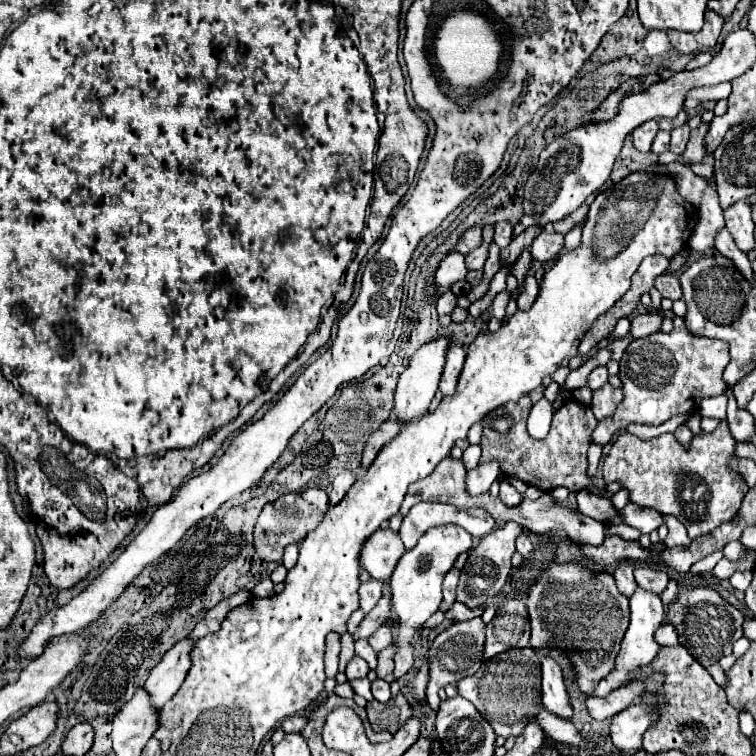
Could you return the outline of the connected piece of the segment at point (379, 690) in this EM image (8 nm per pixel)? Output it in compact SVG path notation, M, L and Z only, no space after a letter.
M375 679L375 681L371 683L371 693L373 693L373 697L375 697L377 701L383 701L383 703L387 703L387 701L391 699L389 685L387 685L387 683L383 683L381 679Z

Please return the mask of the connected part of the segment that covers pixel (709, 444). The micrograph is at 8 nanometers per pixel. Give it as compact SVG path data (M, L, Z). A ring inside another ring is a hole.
M721 421L711 433L693 435L687 449L673 433L663 433L649 441L623 433L613 441L603 461L603 477L605 483L621 483L621 487L629 491L631 503L651 507L661 515L677 517L687 527L689 537L697 539L733 519L749 489L739 473L729 471L729 459L733 455L735 439L729 433L727 421Z

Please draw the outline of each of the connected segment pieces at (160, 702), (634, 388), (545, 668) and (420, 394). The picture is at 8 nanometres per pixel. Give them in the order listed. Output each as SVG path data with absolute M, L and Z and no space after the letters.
M191 637L177 641L163 659L151 669L151 675L145 683L145 689L151 693L151 703L161 709L181 687L187 671L191 669L191 651L195 643Z
M673 317L671 333L653 333L649 337L631 341L623 353L619 369L623 401L617 405L613 415L597 423L591 441L605 445L629 423L661 425L673 415L689 413L691 409L697 411L703 397L715 397L725 391L721 375L727 359L729 351L725 341L691 335L681 317Z
M547 655L541 663L543 679L541 679L541 705L545 711L571 721L573 719L573 709L569 701L569 693L563 683L561 667Z
M441 335L435 341L421 345L417 349L417 353L411 357L409 367L399 377L399 385L397 385L397 391L395 391L393 415L401 421L401 425L407 425L415 417L425 415L425 411L429 409L429 403L431 403L431 399L433 399L433 395L437 393L437 387L439 387L439 379L441 379L441 371L443 371L443 365L445 365L449 345L451 345L451 337Z

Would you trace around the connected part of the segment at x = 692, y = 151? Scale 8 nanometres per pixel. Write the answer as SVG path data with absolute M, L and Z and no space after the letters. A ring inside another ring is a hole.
M701 123L697 129L691 131L691 139L687 143L687 149L681 155L681 159L685 163L699 163L699 161L703 161L703 157L707 155L707 151L705 151L705 135L707 135L707 131L709 131L707 123Z

